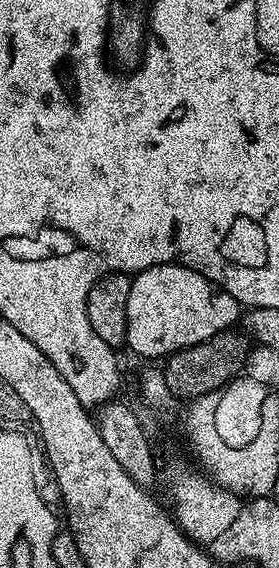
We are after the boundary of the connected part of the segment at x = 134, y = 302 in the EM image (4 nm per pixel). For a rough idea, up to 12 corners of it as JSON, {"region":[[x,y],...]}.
{"region":[[182,263],[132,276],[125,347],[164,360],[243,308]]}

